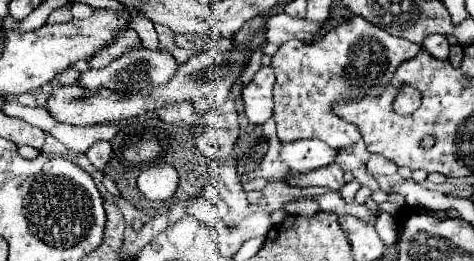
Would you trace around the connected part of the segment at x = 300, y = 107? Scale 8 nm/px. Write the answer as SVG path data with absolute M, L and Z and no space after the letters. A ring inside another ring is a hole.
M358 16L336 26L318 42L302 44L300 40L288 40L272 56L272 70L276 74L274 120L278 138L282 142L314 138L334 150L352 146L362 138L360 131L334 114L334 104L346 98L356 100L360 96L380 94L384 86L390 86L396 68L404 60L414 58L420 50L422 46L396 38Z

